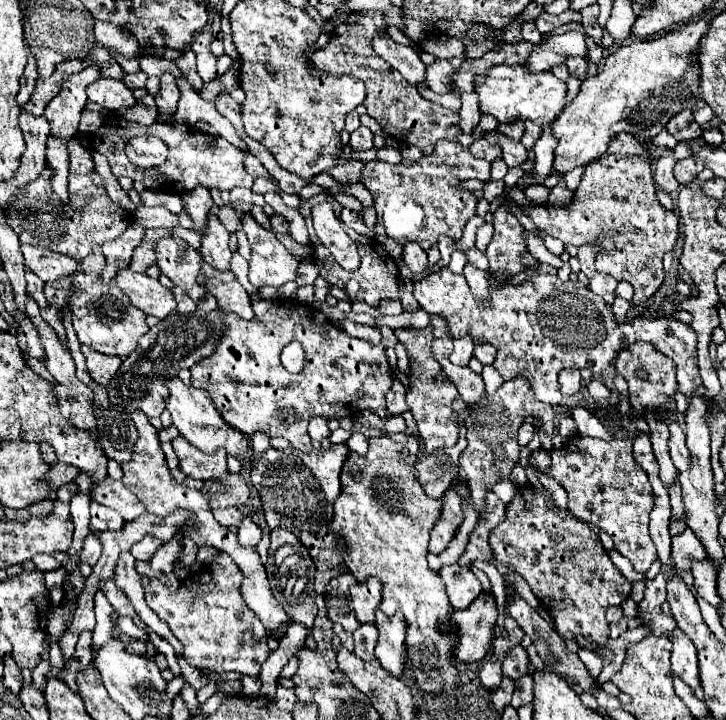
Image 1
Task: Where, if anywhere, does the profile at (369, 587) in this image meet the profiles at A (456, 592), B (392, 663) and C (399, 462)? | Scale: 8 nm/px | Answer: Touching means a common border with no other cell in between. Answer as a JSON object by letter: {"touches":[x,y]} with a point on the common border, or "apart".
{"A":"apart","B":{"touches":[374,615]},"C":{"touches":[381,584]}}

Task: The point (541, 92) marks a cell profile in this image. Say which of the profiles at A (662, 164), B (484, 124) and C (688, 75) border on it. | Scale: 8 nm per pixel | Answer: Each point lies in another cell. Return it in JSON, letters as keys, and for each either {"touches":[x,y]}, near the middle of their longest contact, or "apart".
{"A":"apart","B":{"touches":[492,116]},"C":{"touches":[558,114]}}

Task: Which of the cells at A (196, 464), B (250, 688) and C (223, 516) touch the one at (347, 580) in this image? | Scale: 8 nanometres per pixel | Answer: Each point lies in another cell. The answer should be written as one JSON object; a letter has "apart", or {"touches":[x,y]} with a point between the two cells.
{"A":"apart","B":"apart","C":"apart"}

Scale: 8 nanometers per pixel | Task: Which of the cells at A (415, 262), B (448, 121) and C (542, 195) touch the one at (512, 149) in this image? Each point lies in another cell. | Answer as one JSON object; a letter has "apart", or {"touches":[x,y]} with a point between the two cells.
{"A":"apart","B":"apart","C":"apart"}

